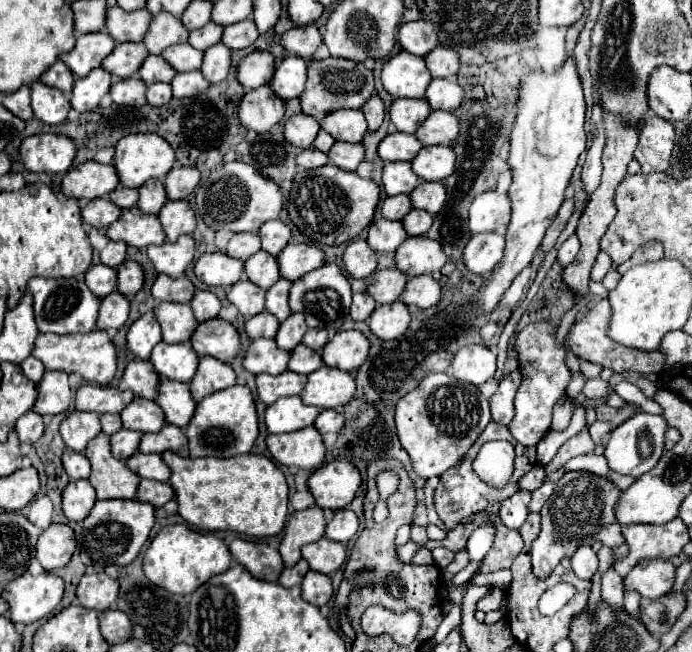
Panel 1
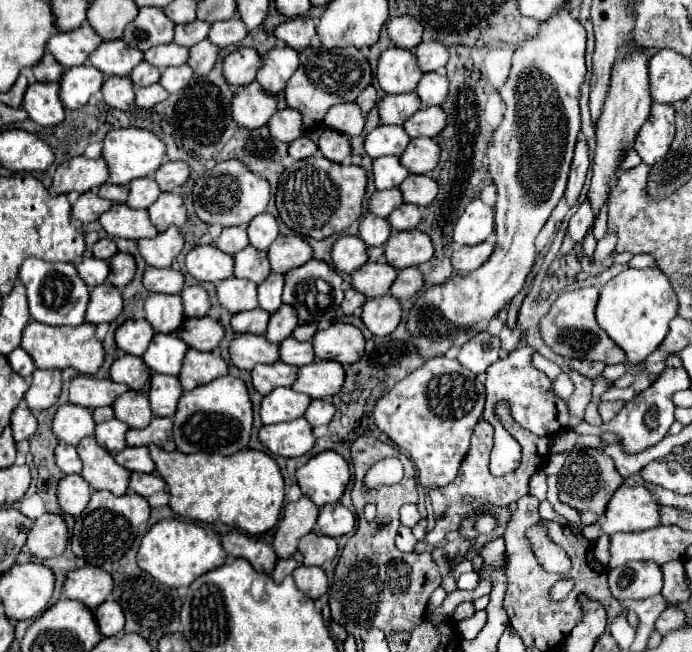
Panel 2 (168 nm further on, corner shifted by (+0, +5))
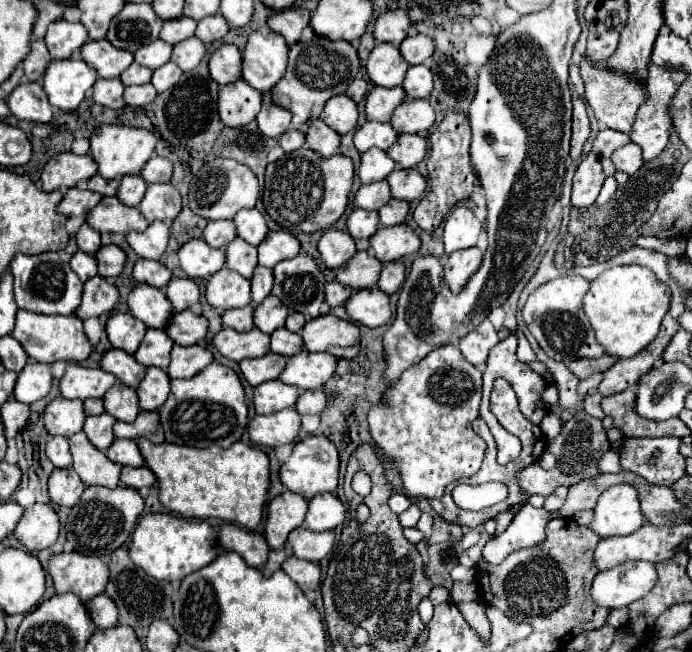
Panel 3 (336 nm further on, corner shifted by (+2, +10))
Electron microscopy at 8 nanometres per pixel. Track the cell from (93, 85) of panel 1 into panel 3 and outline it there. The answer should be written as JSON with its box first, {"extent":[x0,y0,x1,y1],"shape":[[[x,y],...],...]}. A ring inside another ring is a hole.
{"extent":[43,59,97,111],"shape":[[[83,59],[51,61],[43,75],[43,91],[53,107],[73,111],[85,97],[85,91],[93,87],[97,73]]]}

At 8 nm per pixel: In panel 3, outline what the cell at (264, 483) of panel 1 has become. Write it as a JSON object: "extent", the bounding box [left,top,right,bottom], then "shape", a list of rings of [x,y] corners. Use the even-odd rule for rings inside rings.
{"extent":[137,437,269,529],"shape":[[[145,437],[137,439],[137,445],[159,481],[159,501],[171,513],[187,519],[219,517],[249,529],[259,525],[269,489],[269,457],[259,447],[237,441],[229,449],[219,449],[217,445],[197,449],[173,443],[155,445]]]}

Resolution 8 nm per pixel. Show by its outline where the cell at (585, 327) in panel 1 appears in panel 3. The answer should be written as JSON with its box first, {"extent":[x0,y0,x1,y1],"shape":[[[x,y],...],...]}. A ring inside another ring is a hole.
{"extent":[523,275,605,363],"shape":[[[565,275],[559,279],[553,279],[541,287],[537,287],[525,307],[523,307],[523,319],[537,339],[539,347],[551,357],[553,361],[569,363],[573,359],[595,359],[603,357],[605,349],[595,341],[593,327],[589,319],[583,313],[583,297],[589,291],[589,281],[579,275]]]}

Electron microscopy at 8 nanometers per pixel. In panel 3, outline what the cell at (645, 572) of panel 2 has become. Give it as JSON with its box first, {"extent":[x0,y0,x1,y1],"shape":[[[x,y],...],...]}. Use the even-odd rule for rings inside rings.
{"extent":[591,561,655,609],"shape":[[[627,561],[615,569],[601,571],[591,585],[591,597],[595,605],[605,609],[627,607],[647,595],[655,581],[655,565],[649,561]]]}

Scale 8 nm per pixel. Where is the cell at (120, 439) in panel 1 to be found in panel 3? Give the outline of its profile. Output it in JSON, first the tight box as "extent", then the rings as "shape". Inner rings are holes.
{"extent":[83,413,115,449],"shape":[[[101,413],[101,415],[91,415],[85,417],[85,425],[83,431],[89,437],[89,441],[97,447],[97,449],[107,449],[107,445],[111,445],[113,437],[113,423],[115,417],[111,417],[109,413]]]}

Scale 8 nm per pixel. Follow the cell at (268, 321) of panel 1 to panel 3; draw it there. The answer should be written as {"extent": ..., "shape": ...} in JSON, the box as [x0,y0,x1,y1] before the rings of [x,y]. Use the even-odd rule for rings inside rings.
{"extent":[223,307,253,331],"shape":[[[241,307],[241,309],[227,309],[223,313],[223,327],[231,327],[237,331],[251,331],[253,325],[253,307]]]}

